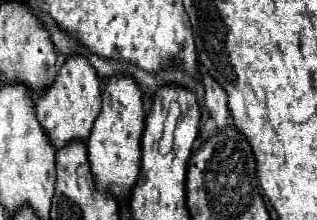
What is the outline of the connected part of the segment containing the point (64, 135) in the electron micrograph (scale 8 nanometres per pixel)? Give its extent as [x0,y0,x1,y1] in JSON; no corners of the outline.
[35,57,101,149]

